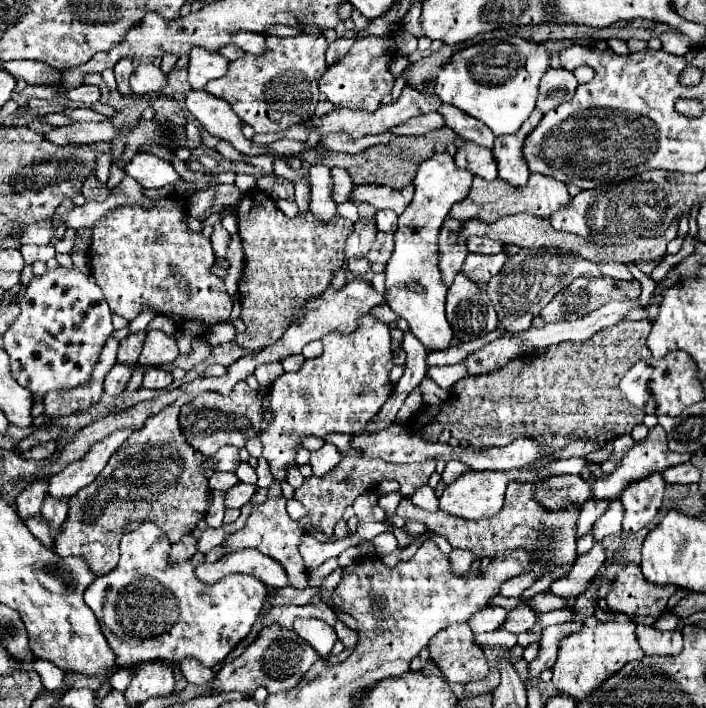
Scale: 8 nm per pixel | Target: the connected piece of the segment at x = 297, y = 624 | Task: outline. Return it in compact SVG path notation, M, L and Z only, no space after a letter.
M296 618L294 620L294 632L306 640L322 658L326 658L338 640L336 632L318 618Z

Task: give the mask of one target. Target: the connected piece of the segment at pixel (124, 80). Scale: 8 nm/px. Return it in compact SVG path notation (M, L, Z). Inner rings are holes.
M122 58L122 60L114 66L118 90L120 90L122 94L132 94L132 92L130 92L130 84L128 84L132 70L134 70L134 66L132 66L132 60L130 60L130 58Z

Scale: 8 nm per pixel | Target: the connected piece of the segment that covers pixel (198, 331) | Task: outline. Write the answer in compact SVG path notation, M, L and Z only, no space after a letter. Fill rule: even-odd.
M168 196L168 198L156 198L154 206L150 208L118 206L110 210L92 228L92 240L90 240L92 276L96 278L96 284L102 288L114 314L120 314L122 318L132 322L142 312L142 306L148 304L156 308L158 314L172 318L174 324L182 324L186 320L184 330L190 330L194 336L202 336L216 322L230 318L232 304L226 294L226 286L212 272L216 256L210 238L206 238L202 232L192 232L186 224L186 218L188 218L186 198Z

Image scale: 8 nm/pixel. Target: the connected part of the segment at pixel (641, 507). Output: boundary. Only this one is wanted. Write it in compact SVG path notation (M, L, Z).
M662 474L648 476L642 480L642 484L634 484L630 492L622 494L622 506L624 506L624 520L622 520L622 530L624 532L638 532L646 524L652 522L652 518L658 514L662 506L662 496L664 496L664 478Z

